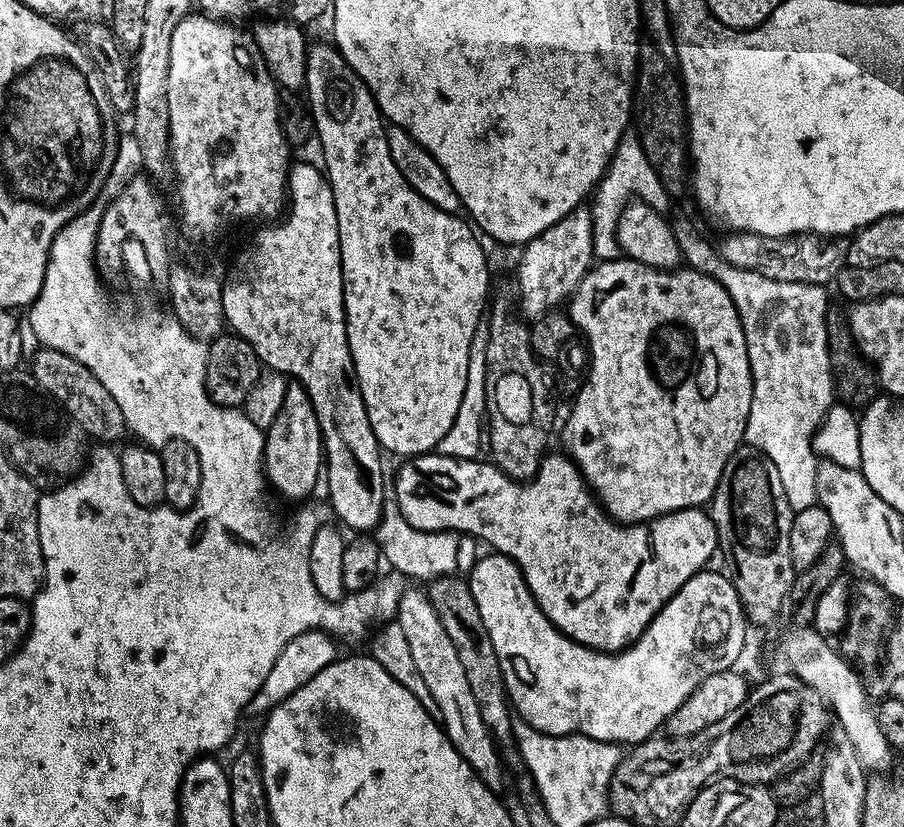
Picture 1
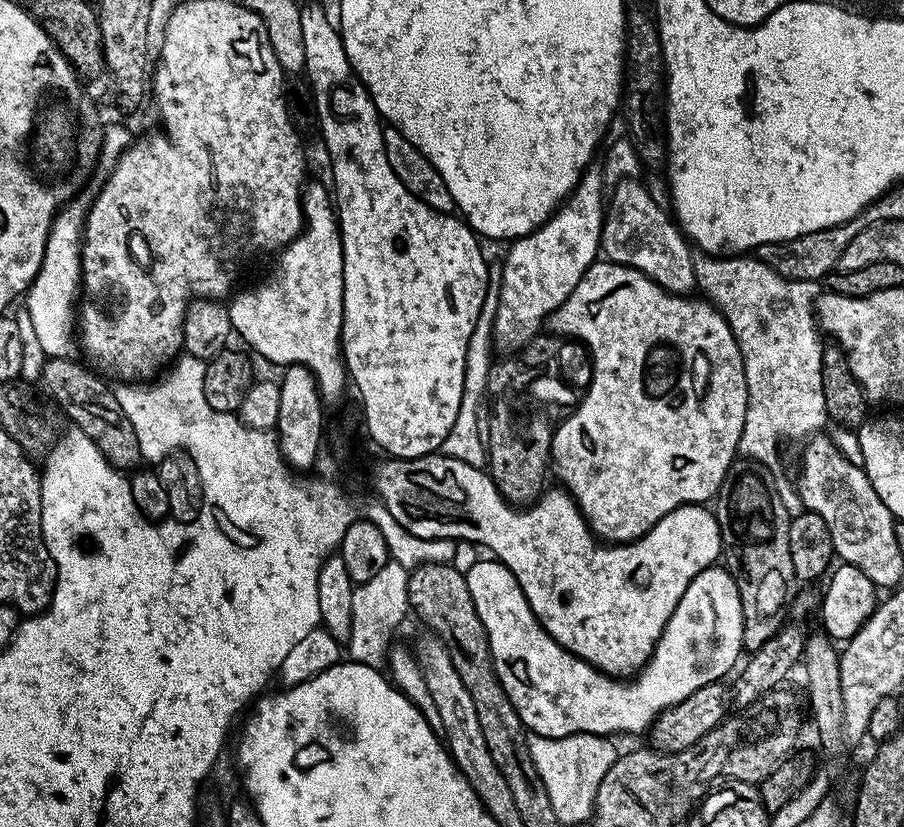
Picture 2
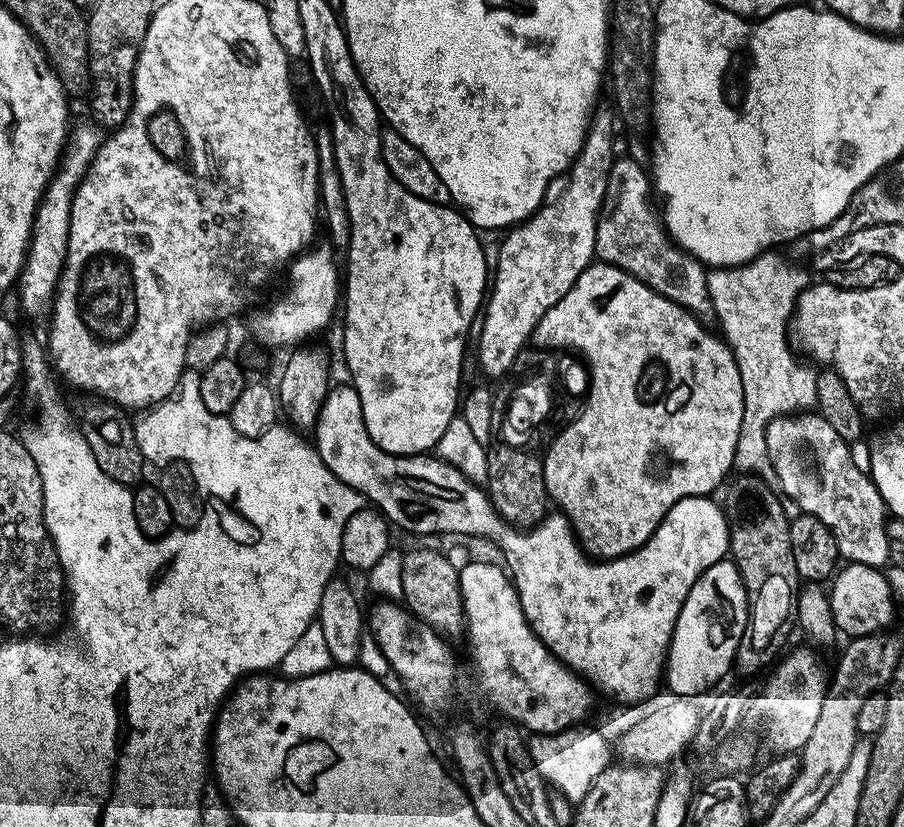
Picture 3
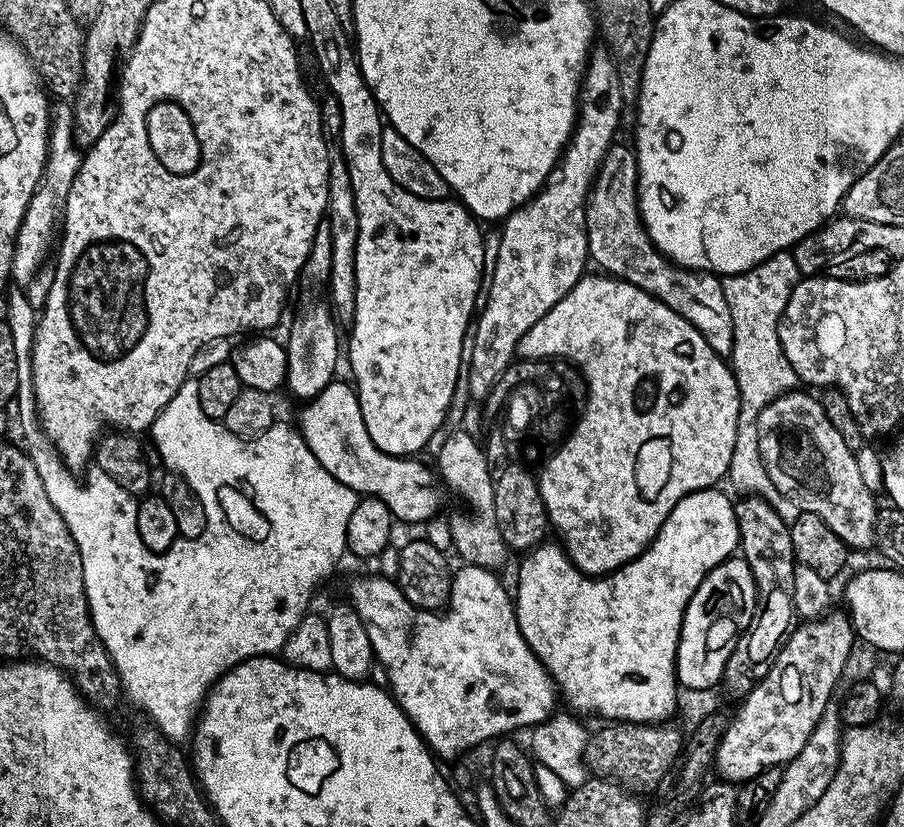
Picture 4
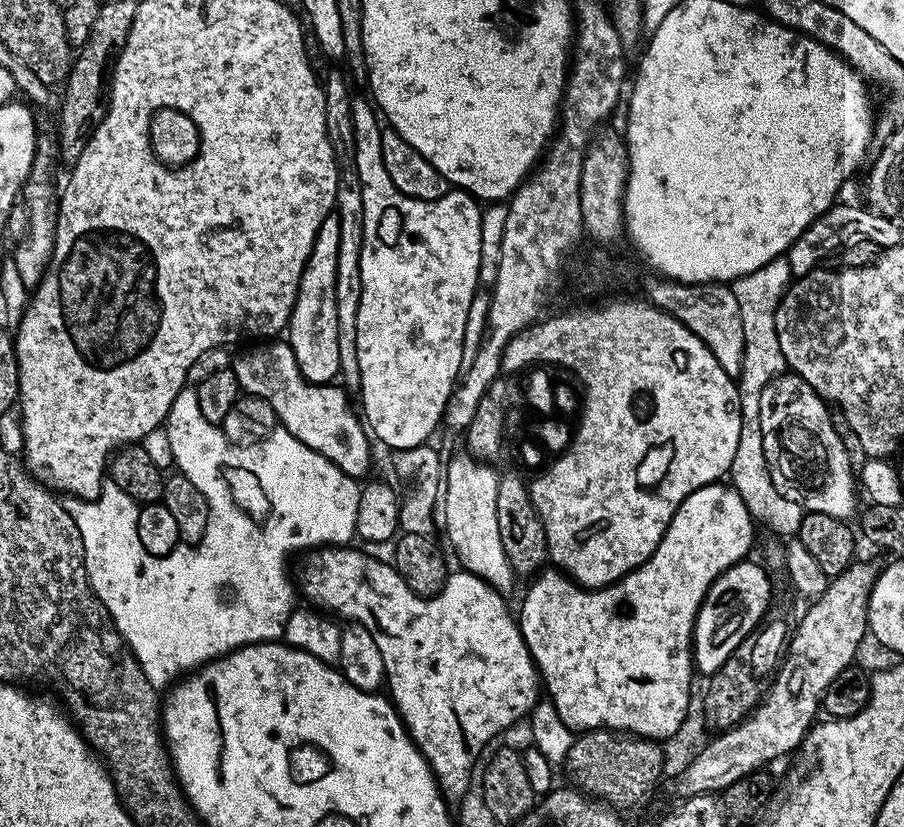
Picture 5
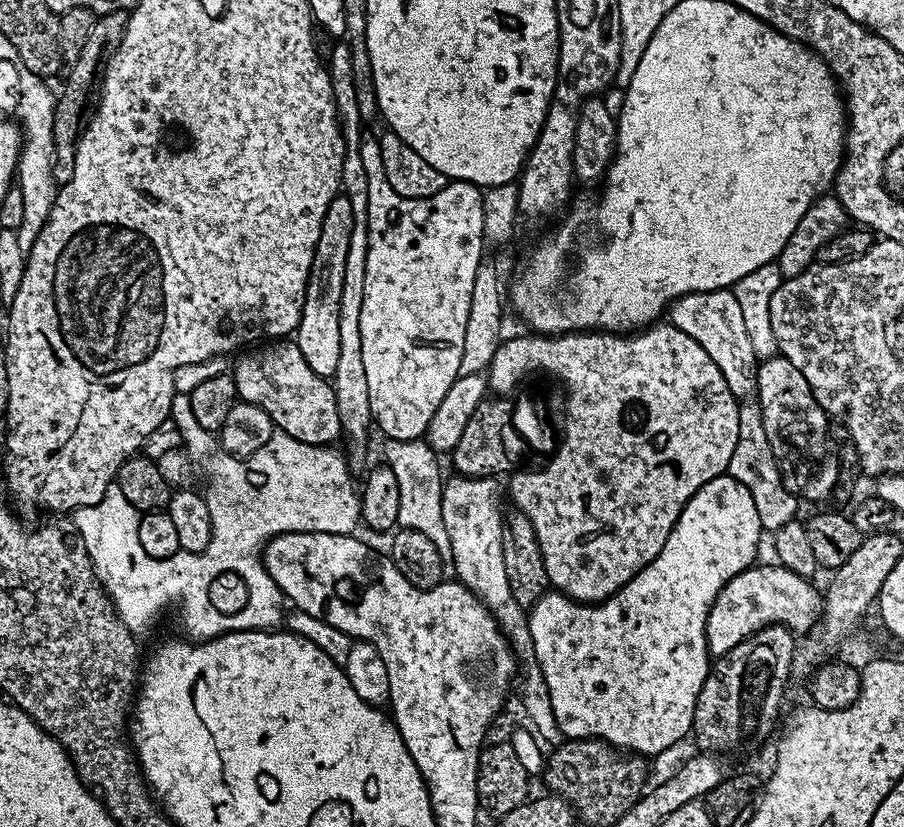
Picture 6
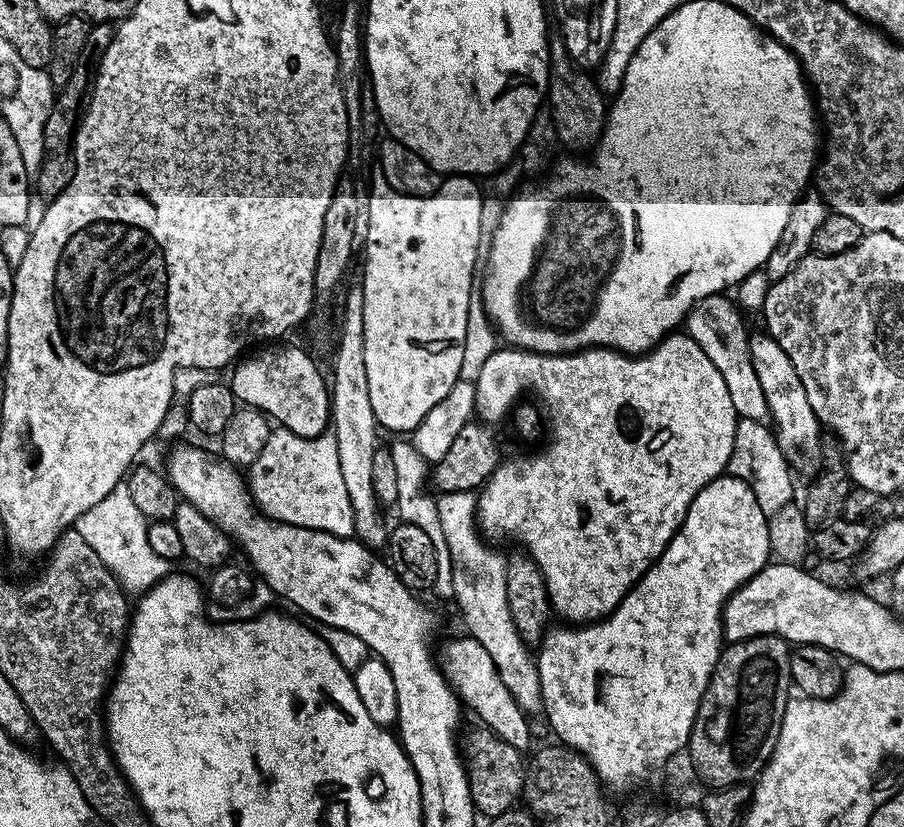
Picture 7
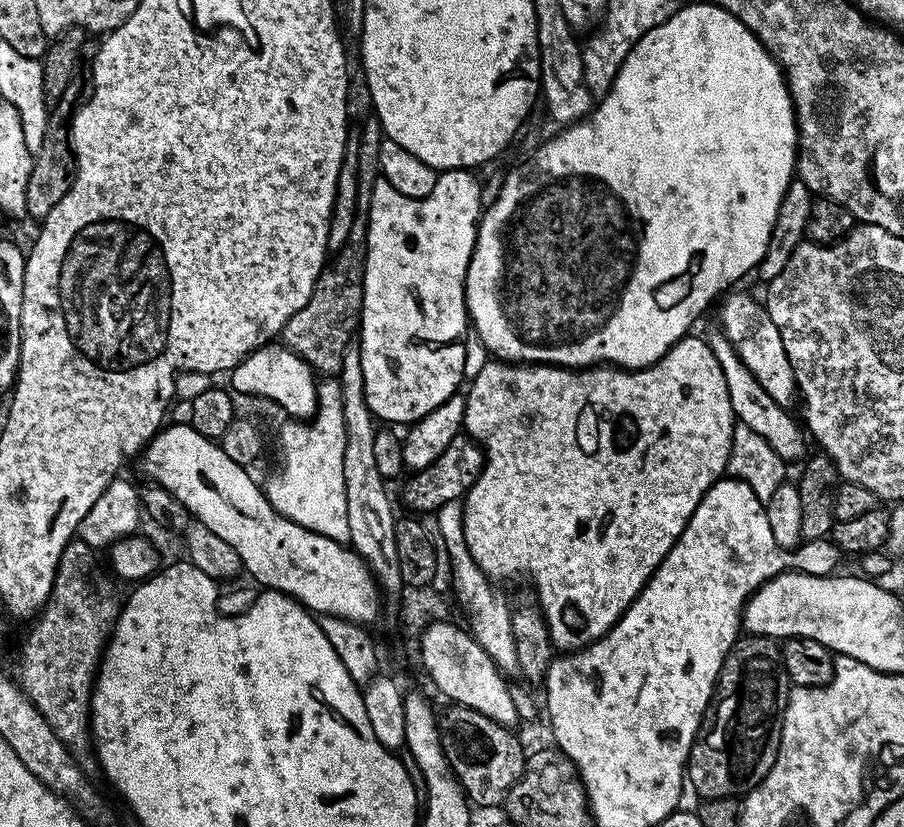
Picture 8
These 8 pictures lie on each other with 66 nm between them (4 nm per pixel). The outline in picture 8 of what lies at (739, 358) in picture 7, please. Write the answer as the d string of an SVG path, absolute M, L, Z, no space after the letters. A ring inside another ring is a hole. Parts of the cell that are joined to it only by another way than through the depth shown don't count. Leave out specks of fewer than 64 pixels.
M712 326L712 329L706 333L706 339L714 358L718 358L718 366L722 366L722 374L726 378L726 390L730 390L730 406L733 416L739 423L750 426L750 430L754 430L754 434L762 434L762 438L766 438L766 442L770 442L770 446L780 455L781 460L791 462L791 460L798 459L797 461L799 461L805 455L805 433L799 423L796 425L792 421L792 416L788 413L789 409L783 404L774 402L774 398L770 398L770 394L766 394L766 390L762 390L762 386L754 378L754 374L750 374L748 367L740 361L734 346L725 338L719 327Z

